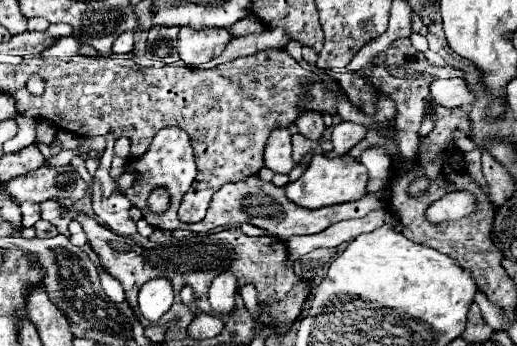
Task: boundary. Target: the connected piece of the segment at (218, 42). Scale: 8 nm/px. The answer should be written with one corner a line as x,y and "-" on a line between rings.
181,27
179,33
179,57
189,67
201,67
213,57
221,55
221,51
231,41
227,29
211,29
205,27
201,31
193,27

